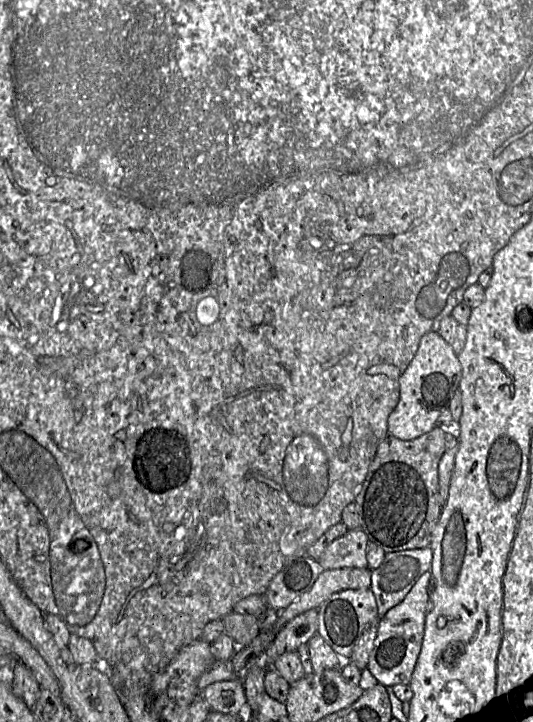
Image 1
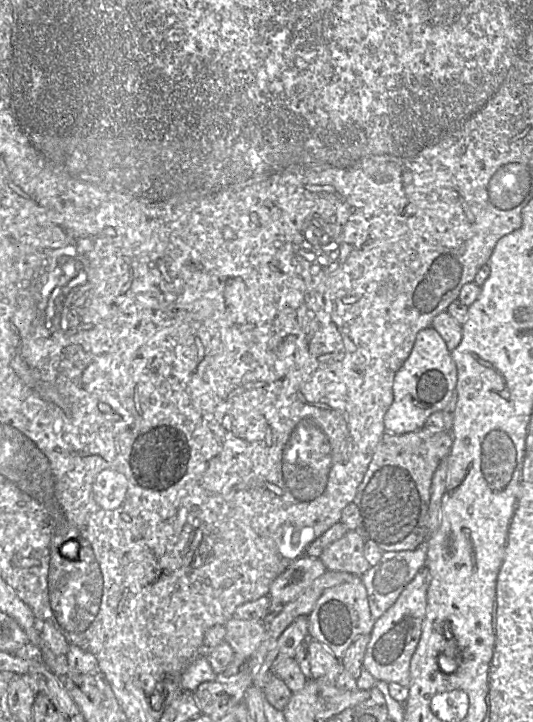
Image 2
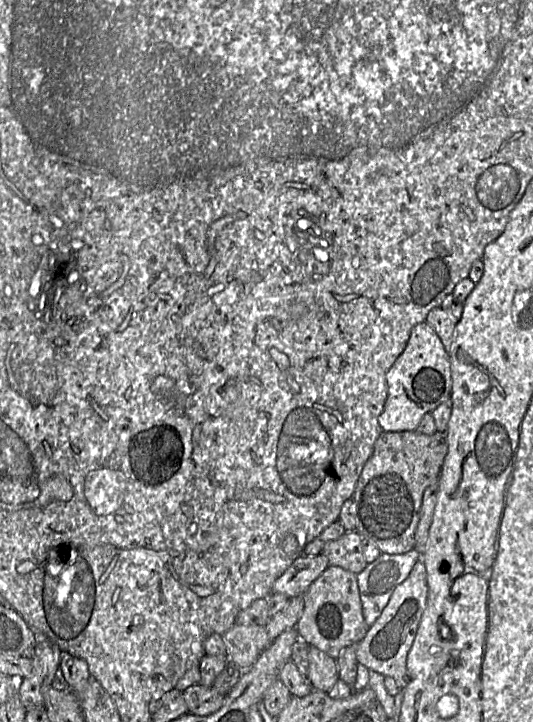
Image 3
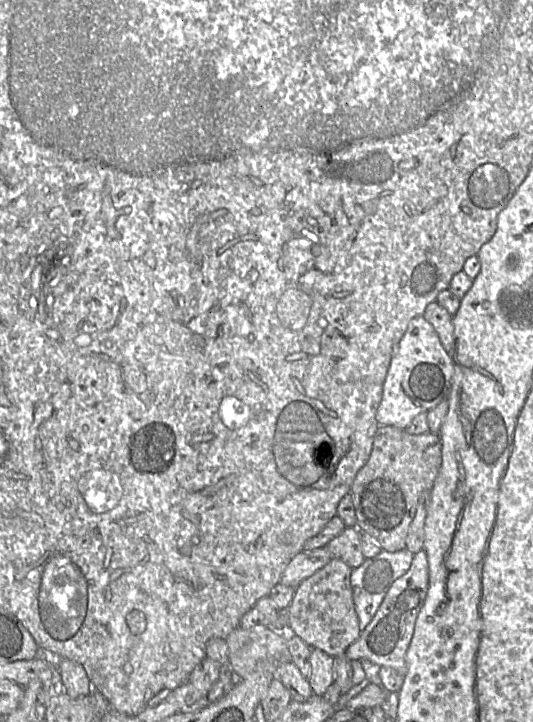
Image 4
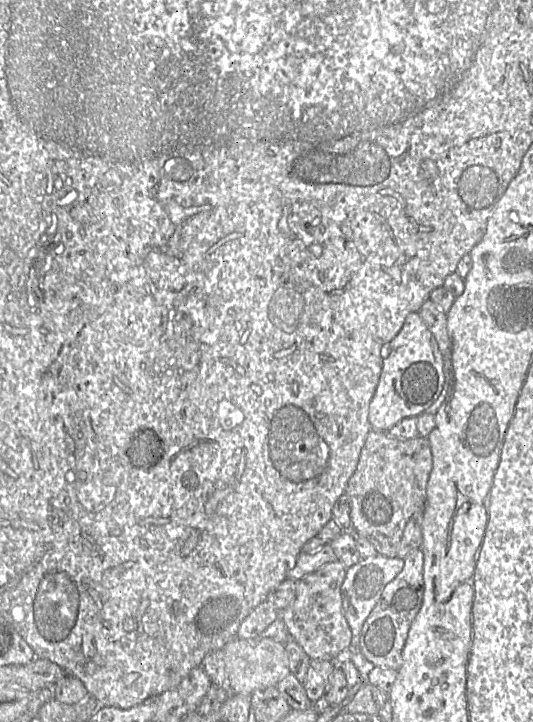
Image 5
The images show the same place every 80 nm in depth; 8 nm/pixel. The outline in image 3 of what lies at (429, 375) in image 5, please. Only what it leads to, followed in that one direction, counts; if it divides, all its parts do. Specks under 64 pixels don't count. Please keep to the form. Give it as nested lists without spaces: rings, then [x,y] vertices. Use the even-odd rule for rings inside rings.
[[[427,322],[415,325],[403,352],[386,374],[387,397],[378,422],[383,431],[416,430],[426,413],[450,399],[452,376],[450,357],[439,336]]]

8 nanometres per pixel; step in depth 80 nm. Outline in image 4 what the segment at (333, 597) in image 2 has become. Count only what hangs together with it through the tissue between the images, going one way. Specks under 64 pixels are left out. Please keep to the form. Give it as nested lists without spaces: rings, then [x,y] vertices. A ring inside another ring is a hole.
[[[332,558],[296,587],[293,600],[284,612],[288,635],[300,637],[312,649],[320,649],[333,658],[345,656],[347,648],[361,635],[350,582],[352,570],[341,559]]]

